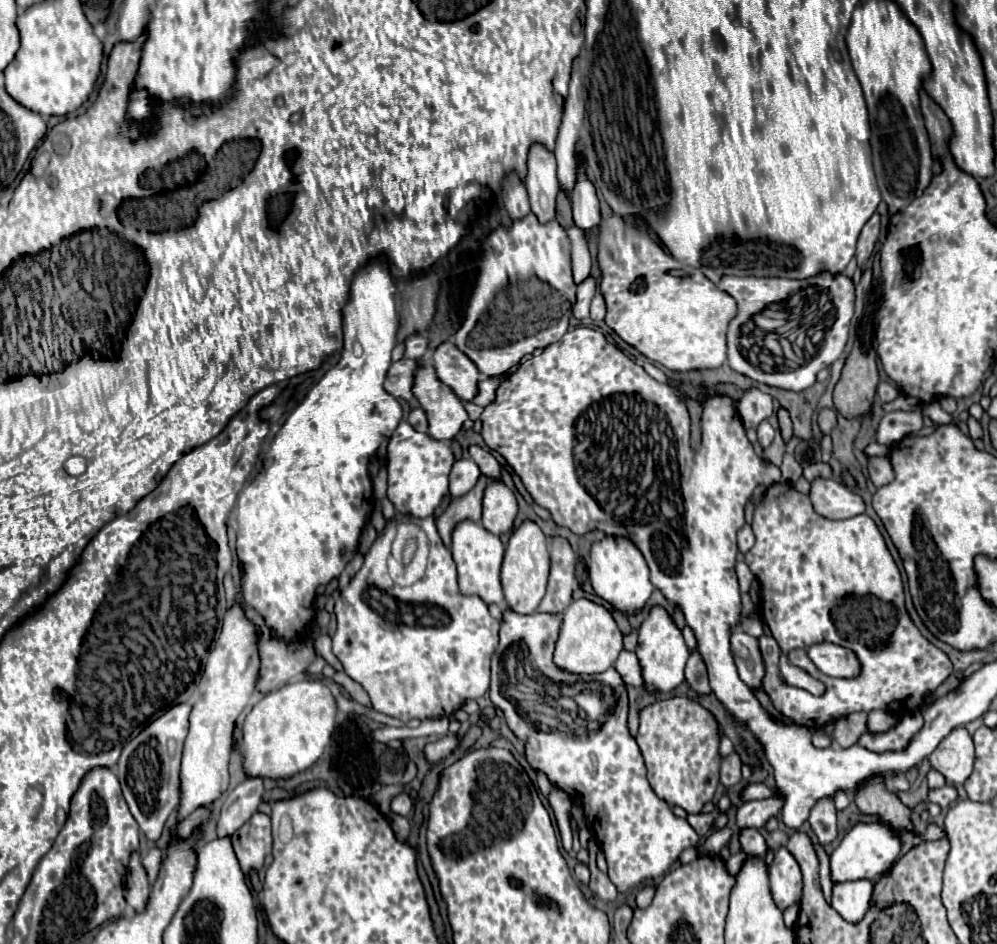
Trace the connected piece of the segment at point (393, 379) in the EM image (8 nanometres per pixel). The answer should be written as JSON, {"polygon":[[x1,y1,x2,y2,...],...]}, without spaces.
{"polygon":[[402,358,398,362,392,362,386,374,384,388,388,394,404,400,412,400,412,384,414,384,414,372,418,362,410,358]]}

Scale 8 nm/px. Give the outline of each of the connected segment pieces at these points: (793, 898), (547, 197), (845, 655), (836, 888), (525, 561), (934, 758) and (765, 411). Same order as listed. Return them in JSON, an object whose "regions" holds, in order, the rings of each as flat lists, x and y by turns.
{"regions":[[[780,848,774,856,774,862,770,866,770,888,774,902,780,910,786,910,788,906,800,900,802,892,800,866,786,848]],[[534,142,528,152,526,188,532,212,540,218,540,222,552,220,556,216,556,196,560,192,560,184,556,176,556,158,540,142]],[[822,642,808,648,812,662,828,676,834,678,856,678,860,674,860,662,852,650,846,650,838,644]],[[852,880,852,882,834,882,832,884,832,908,848,922,860,922,864,918,870,898,872,898,870,880]],[[526,520,512,532,504,552,502,586,504,586,508,606,512,606,512,610,516,610,518,614,536,612,540,606,540,600,546,594,548,574,550,574,550,556,546,548,546,534,538,528,536,522]],[[964,726,954,728,928,756,932,768,944,774,948,784,964,784,974,764,972,736]],[[754,386,744,390,742,398,738,400,738,414,740,414,746,428,756,428,772,412,774,412,772,396,754,388]]]}

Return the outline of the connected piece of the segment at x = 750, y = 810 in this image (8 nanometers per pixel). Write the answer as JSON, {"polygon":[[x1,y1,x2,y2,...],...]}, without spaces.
{"polygon":[[772,796,766,800,754,800,754,802,744,802,738,812,736,812,736,822,740,828,750,826,750,828,762,828,770,816,776,816,782,810,784,796]]}

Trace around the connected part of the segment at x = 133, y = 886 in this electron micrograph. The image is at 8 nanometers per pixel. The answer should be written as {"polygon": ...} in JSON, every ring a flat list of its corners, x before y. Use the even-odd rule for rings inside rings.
{"polygon":[[136,852,136,854,132,854,130,866,128,866,126,902,128,902,136,912,142,912,142,910,146,910,148,896,150,896,150,884,148,884,148,878,146,878,144,868,142,868,142,864,140,864,140,856,138,856,138,852]]}

